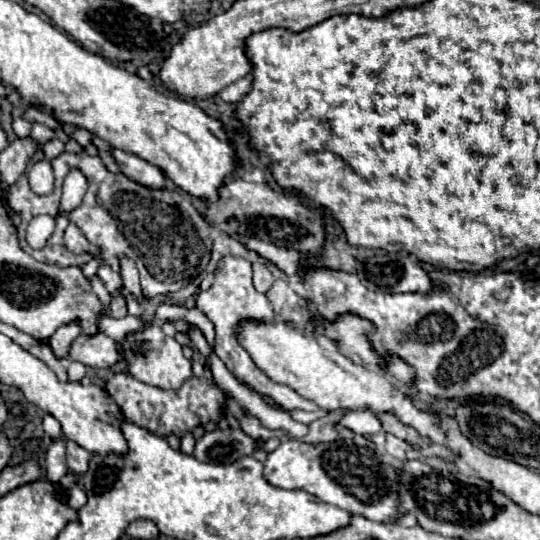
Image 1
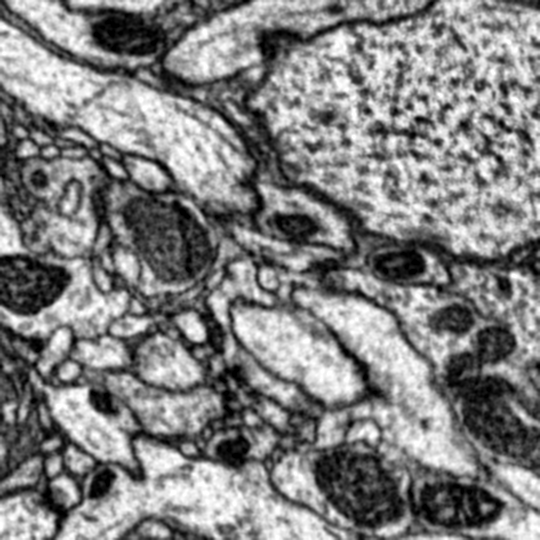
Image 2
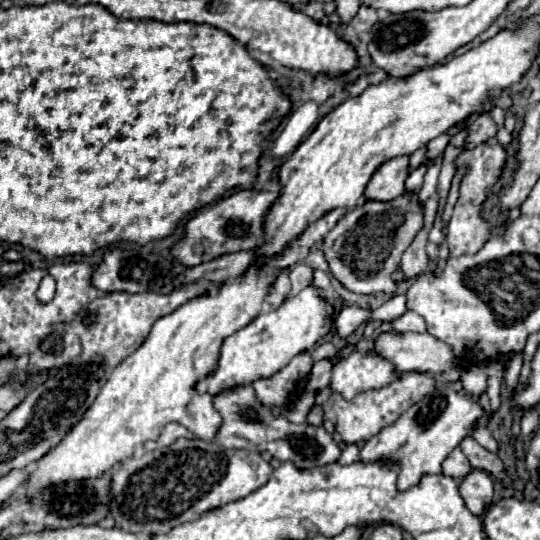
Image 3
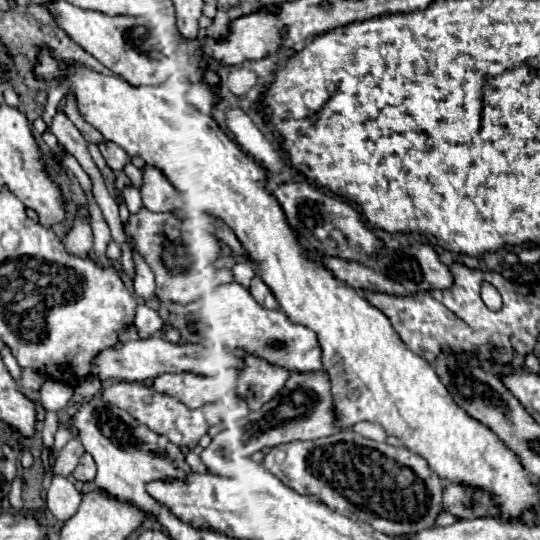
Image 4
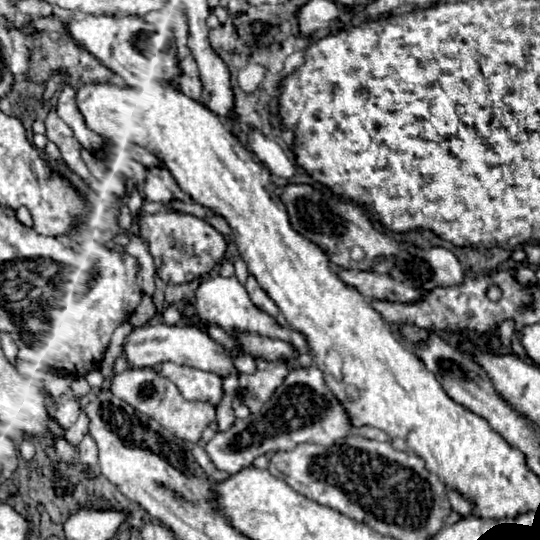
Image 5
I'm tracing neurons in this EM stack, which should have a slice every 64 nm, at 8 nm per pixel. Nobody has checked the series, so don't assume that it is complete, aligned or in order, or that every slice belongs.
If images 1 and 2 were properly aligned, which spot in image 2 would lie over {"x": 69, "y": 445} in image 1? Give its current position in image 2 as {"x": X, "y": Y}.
{"x": 66, "y": 448}

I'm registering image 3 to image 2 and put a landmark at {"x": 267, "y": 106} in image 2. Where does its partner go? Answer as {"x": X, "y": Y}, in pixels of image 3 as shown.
{"x": 276, "y": 107}

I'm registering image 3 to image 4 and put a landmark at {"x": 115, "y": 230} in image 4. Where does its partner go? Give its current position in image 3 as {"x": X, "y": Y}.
{"x": 427, "y": 225}

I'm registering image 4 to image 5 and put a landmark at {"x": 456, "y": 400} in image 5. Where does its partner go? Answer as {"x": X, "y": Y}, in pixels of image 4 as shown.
{"x": 461, "y": 404}

